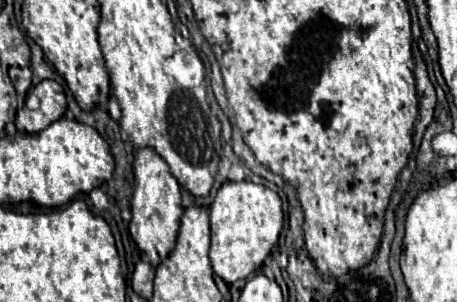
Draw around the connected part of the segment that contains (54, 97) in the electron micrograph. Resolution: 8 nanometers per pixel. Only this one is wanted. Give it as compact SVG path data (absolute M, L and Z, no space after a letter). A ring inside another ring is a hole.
M42 81L28 91L28 103L16 115L16 129L20 133L38 133L60 119L64 111L64 89L56 81ZM30 99L36 101L36 105L30 105Z

